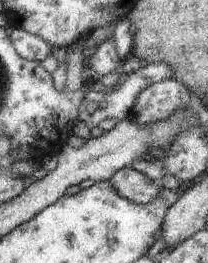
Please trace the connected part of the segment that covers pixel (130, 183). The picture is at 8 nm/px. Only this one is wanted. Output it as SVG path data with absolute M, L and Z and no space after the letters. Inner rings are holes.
M121 169L110 181L113 183L113 188L122 194L122 197L137 204L146 205L160 195L160 185L134 169Z

